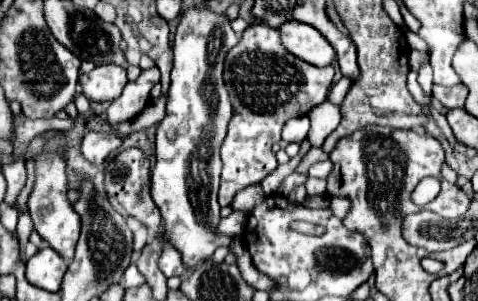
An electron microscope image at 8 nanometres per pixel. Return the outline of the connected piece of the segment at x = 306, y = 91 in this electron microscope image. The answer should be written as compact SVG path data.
M261 21L251 23L243 31L239 43L227 53L223 69L223 79L233 105L233 116L229 122L227 139L221 145L221 207L231 205L233 195L239 189L261 183L261 179L277 167L277 159L271 151L271 145L281 139L281 129L291 117L303 117L315 105L327 99L329 87L333 83L333 73L335 71L331 65L315 67L295 55L289 55L289 51L281 45L279 31Z

